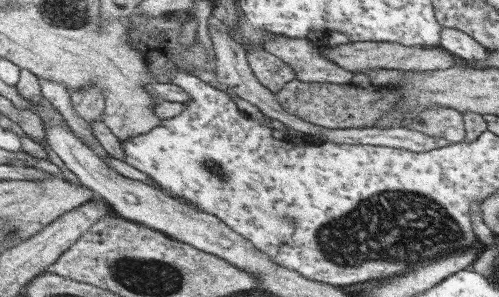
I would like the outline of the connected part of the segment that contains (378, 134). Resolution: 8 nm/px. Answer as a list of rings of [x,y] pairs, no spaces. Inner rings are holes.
[[[214,16],[208,18],[208,32],[210,32],[210,38],[212,38],[212,48],[214,48],[214,58],[216,58],[216,60],[214,60],[216,66],[214,66],[214,70],[212,70],[212,74],[214,74],[214,78],[216,78],[216,82],[218,82],[216,90],[236,94],[238,98],[242,98],[242,100],[254,104],[264,116],[270,116],[272,120],[282,122],[282,124],[284,124],[286,128],[290,128],[290,130],[304,132],[304,134],[308,134],[308,136],[316,136],[316,138],[322,140],[322,144],[364,144],[364,146],[384,146],[384,148],[400,148],[400,150],[408,150],[408,152],[416,152],[416,154],[420,154],[420,152],[430,152],[430,150],[436,150],[436,148],[442,148],[442,146],[448,146],[448,144],[450,144],[450,142],[444,140],[444,138],[430,138],[430,136],[426,136],[426,134],[422,134],[422,132],[412,132],[412,130],[408,130],[408,128],[404,128],[404,126],[394,126],[394,128],[392,128],[392,126],[388,126],[388,128],[368,126],[368,128],[364,128],[364,130],[362,130],[362,128],[340,128],[340,130],[330,130],[330,128],[320,128],[320,126],[302,122],[302,120],[298,120],[296,116],[286,114],[286,112],[278,106],[278,102],[274,100],[274,94],[272,94],[268,88],[264,88],[264,86],[254,78],[252,68],[248,66],[244,48],[242,48],[240,44],[234,44],[232,38],[228,38],[226,26],[224,26],[220,20],[216,20]]]

